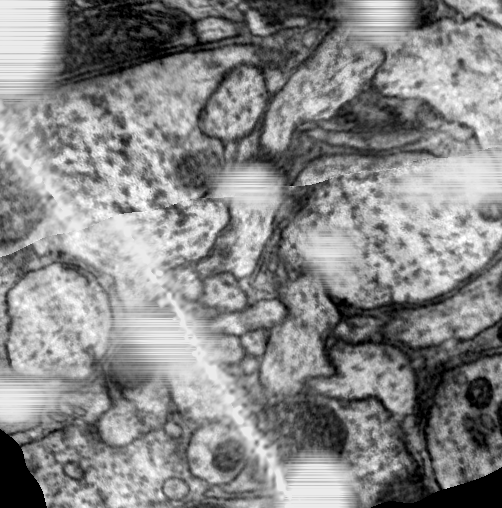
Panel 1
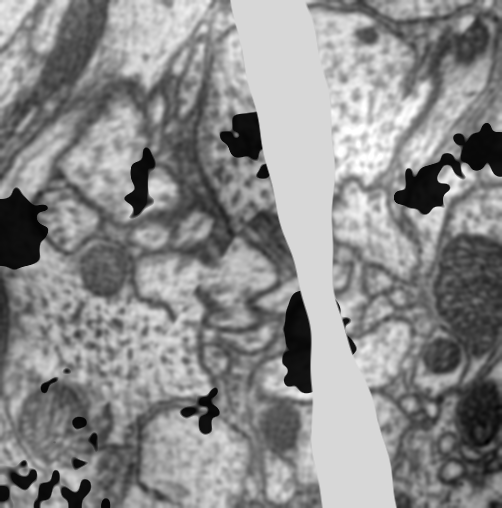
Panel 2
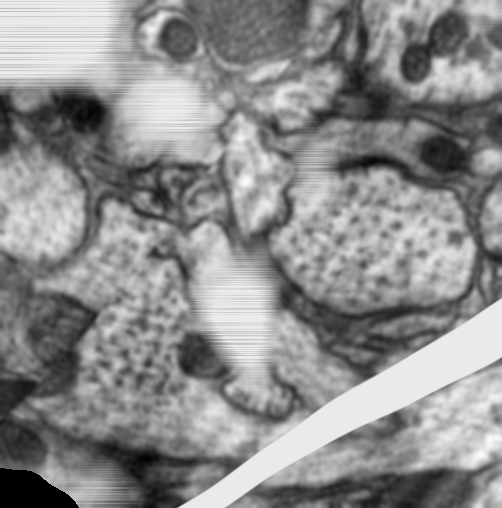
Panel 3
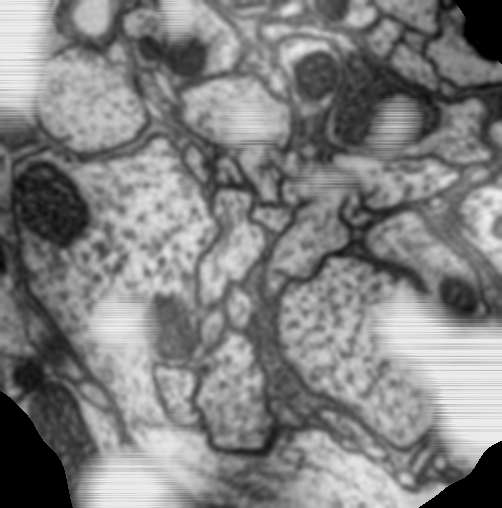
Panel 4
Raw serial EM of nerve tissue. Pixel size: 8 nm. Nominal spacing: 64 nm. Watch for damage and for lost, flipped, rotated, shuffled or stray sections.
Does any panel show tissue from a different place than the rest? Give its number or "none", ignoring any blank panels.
none

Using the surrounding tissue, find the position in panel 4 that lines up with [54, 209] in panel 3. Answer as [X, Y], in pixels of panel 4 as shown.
[105, 114]

